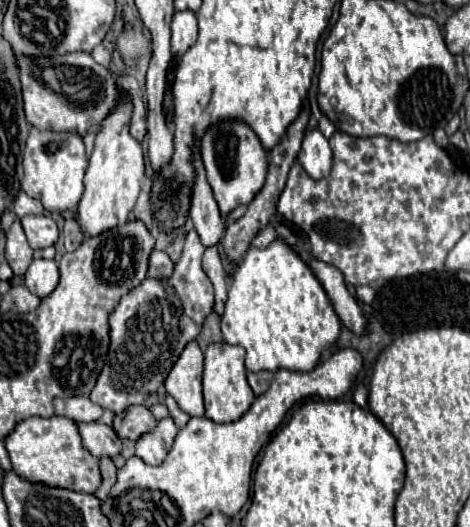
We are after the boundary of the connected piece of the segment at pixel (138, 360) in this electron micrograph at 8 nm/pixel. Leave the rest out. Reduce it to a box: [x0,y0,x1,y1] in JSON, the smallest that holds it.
[90,229,214,413]

